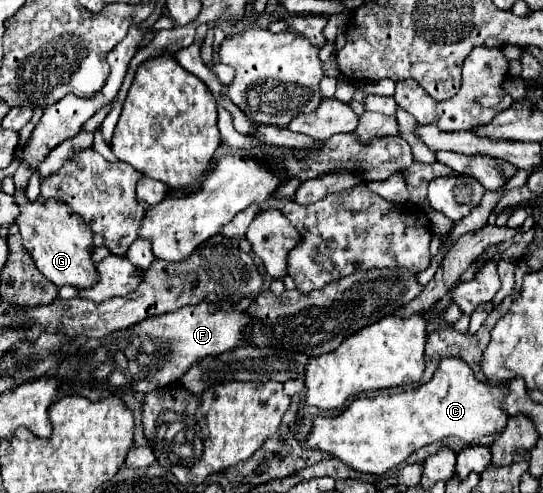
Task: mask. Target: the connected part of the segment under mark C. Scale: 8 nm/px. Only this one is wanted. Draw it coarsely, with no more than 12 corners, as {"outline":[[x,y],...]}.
{"outline":[[443,358],[419,388],[355,398],[301,444],[379,476],[509,420],[499,386]]}

